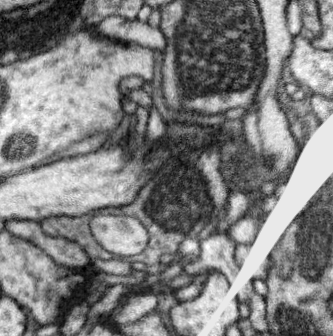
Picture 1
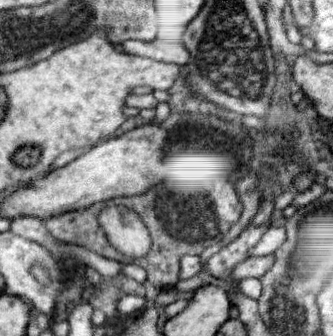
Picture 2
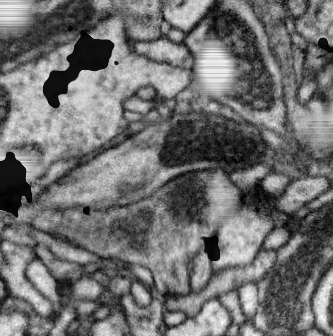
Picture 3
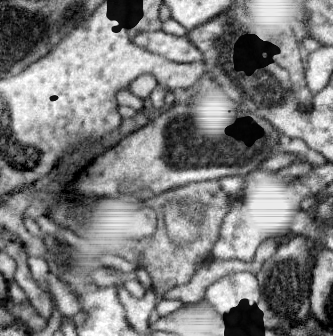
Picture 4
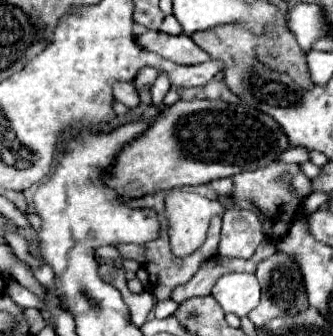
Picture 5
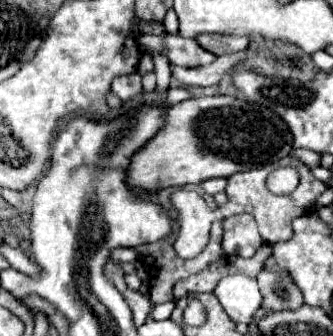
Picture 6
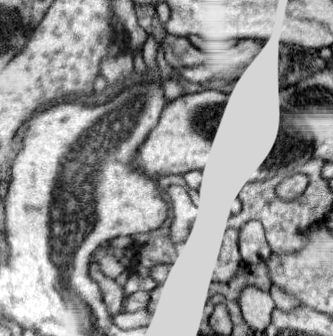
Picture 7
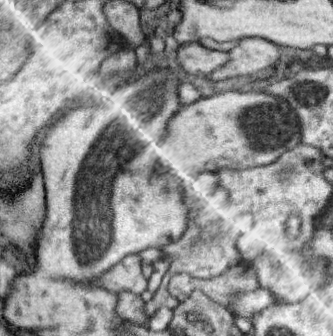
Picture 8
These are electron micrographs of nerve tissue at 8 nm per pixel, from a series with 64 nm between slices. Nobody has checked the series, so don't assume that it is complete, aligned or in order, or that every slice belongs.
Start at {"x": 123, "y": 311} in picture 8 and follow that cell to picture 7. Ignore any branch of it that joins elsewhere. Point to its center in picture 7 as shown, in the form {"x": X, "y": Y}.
{"x": 114, "y": 295}

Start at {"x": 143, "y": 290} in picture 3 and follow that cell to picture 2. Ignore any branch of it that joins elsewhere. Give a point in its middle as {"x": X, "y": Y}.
{"x": 131, "y": 303}

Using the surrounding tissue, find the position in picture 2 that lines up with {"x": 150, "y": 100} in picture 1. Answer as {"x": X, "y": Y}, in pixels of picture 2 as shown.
{"x": 157, "y": 105}

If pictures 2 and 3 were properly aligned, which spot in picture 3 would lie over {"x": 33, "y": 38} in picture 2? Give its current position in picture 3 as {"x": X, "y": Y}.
{"x": 30, "y": 36}

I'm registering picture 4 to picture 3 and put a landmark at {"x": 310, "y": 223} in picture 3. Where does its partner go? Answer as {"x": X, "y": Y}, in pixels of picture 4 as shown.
{"x": 308, "y": 218}

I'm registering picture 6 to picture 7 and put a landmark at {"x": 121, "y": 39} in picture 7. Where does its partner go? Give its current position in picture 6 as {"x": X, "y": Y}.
{"x": 129, "y": 50}

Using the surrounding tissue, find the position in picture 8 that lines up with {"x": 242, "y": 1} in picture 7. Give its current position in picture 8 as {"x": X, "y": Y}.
{"x": 244, "y": 1}

